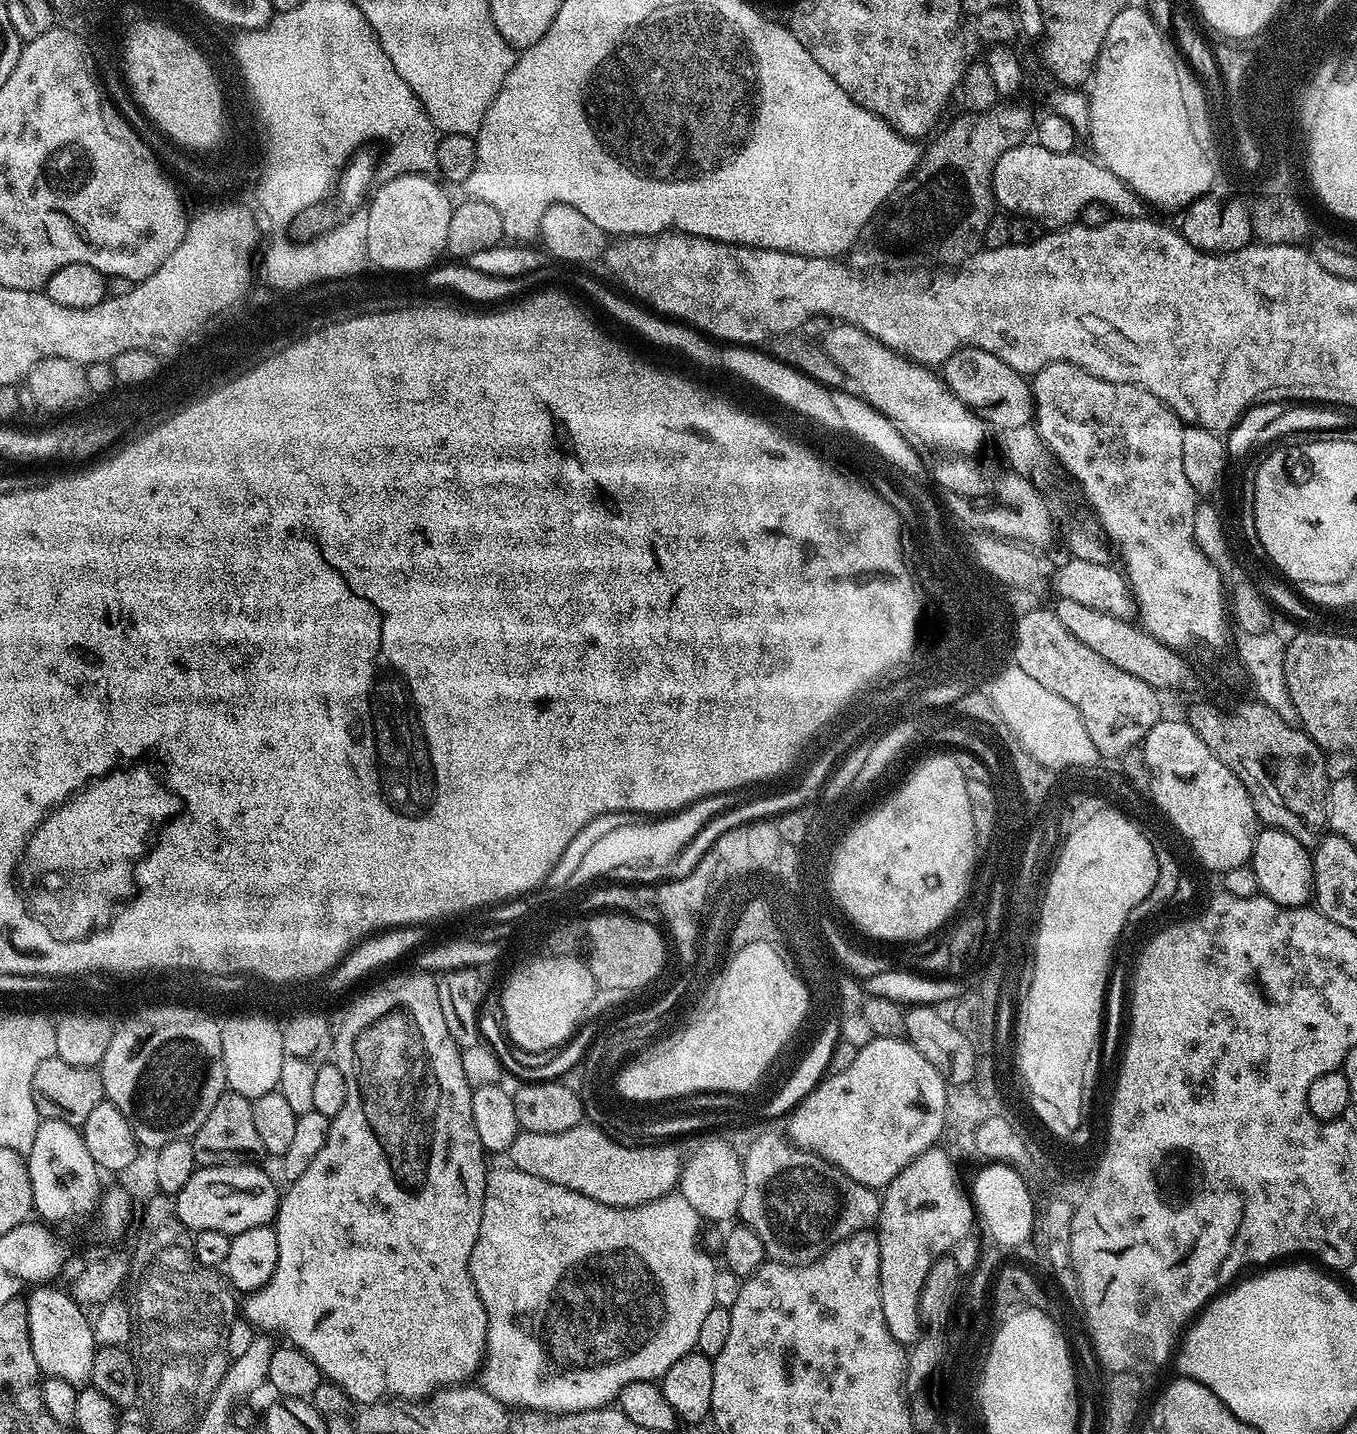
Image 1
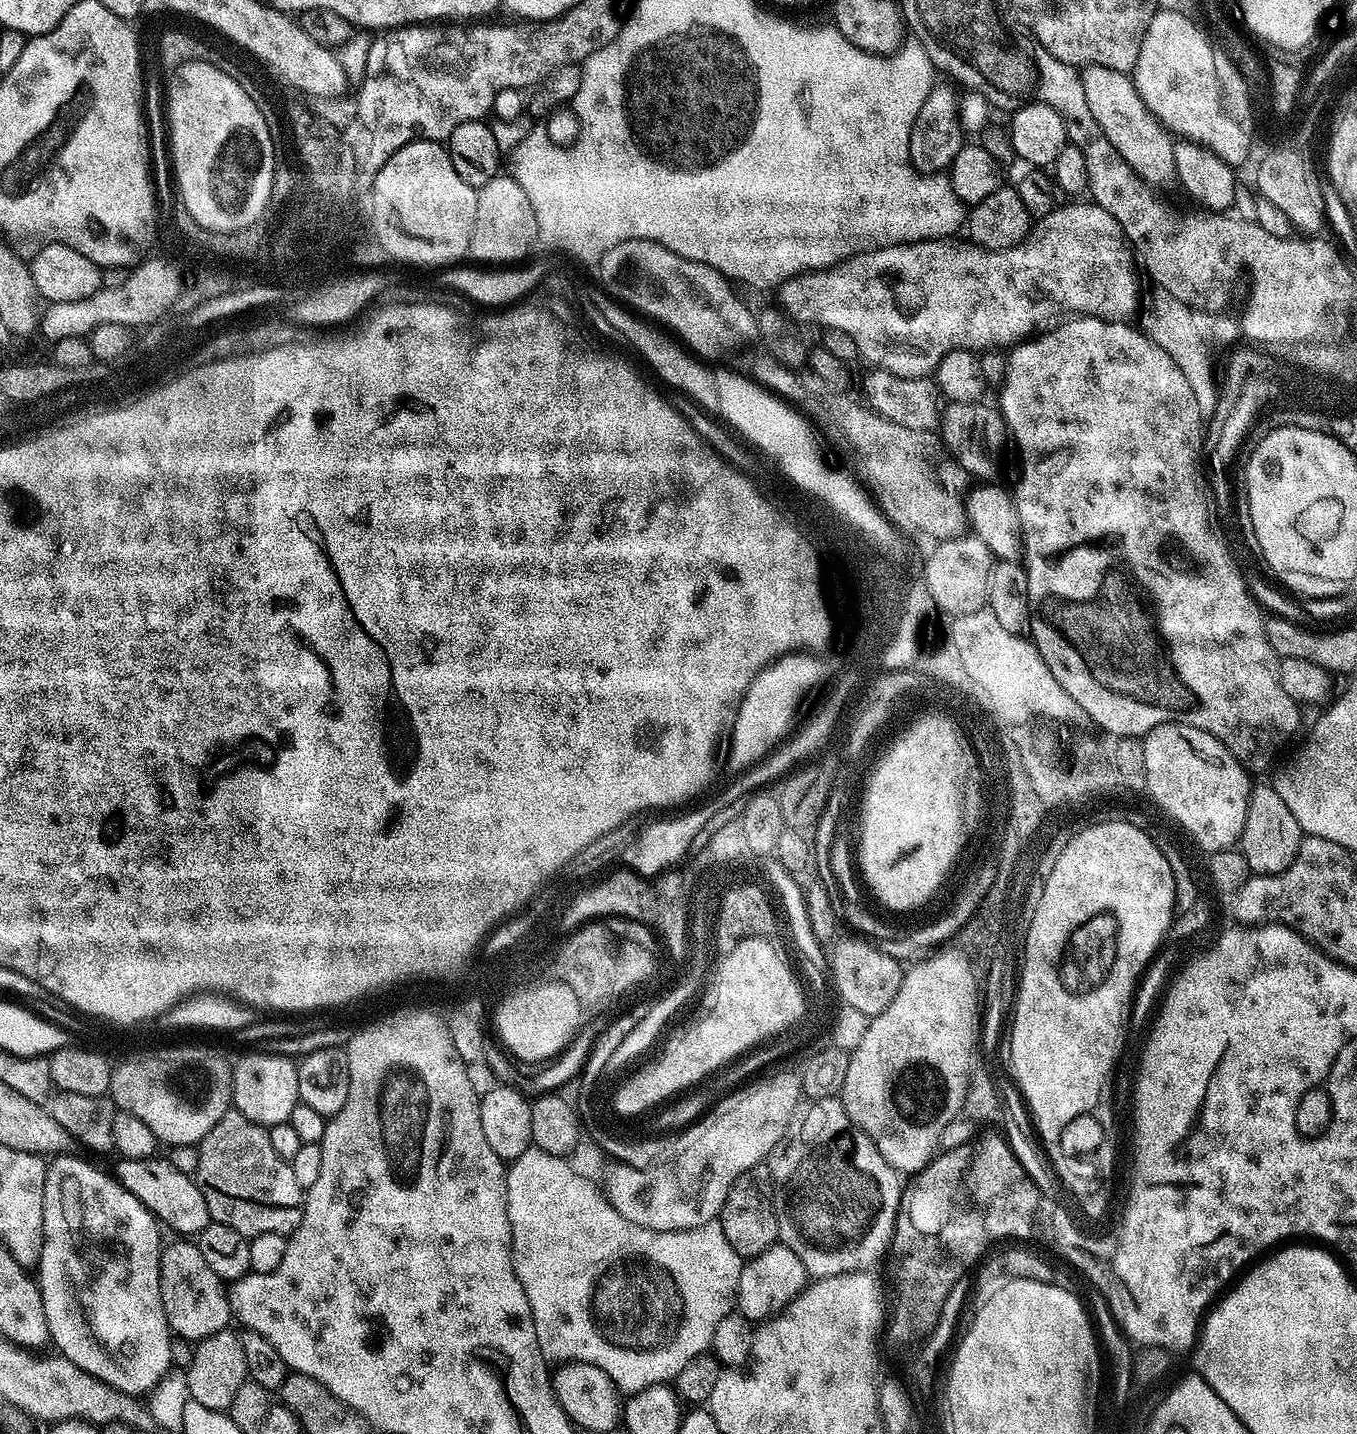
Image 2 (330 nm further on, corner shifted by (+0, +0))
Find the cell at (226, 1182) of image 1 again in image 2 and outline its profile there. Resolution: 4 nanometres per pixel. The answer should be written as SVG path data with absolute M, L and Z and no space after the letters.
M120 1158L115 1162L117 1163L115 1179L120 1181L127 1192L134 1194L134 1198L138 1198L138 1202L142 1202L142 1206L146 1206L146 1210L151 1212L165 1229L173 1228L181 1237L195 1238L212 1220L210 1210L206 1206L206 1198L202 1190L198 1190L195 1179L182 1174L182 1170L174 1170L174 1166L166 1158L150 1160Z

